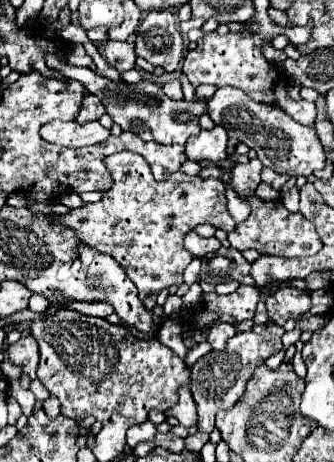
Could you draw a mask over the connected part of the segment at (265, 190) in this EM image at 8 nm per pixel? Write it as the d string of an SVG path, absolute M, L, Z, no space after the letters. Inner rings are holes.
M262 182L258 188L256 188L256 194L262 198L262 200L278 200L280 198L280 192L274 190L270 184Z

